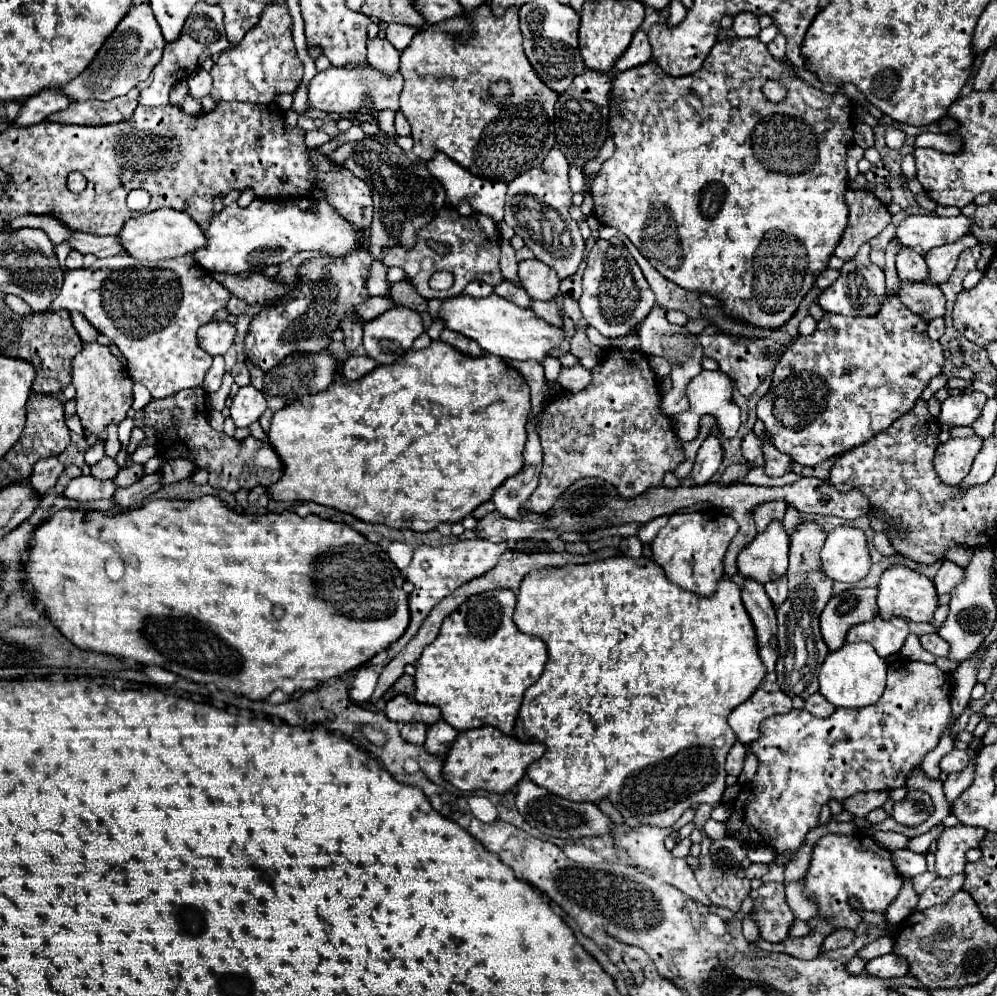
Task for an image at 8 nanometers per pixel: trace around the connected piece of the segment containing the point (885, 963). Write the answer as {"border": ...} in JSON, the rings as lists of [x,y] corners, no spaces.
{"border":[[[885,954],[885,956],[873,958],[865,966],[865,974],[873,976],[873,978],[883,978],[883,980],[905,976],[907,972],[909,972],[907,960],[905,958],[899,958],[895,954]]]}

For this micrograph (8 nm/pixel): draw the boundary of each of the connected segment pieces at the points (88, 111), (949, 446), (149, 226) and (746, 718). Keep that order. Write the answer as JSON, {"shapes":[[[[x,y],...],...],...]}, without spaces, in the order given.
{"shapes":[[[[133,88],[129,94],[113,98],[109,102],[99,102],[99,100],[71,102],[67,110],[51,114],[49,120],[59,124],[77,124],[77,126],[119,124],[129,120],[129,116],[133,116],[137,108],[137,96],[139,96],[139,88]]],[[[951,438],[947,444],[941,444],[933,458],[939,480],[945,486],[957,486],[969,474],[979,450],[981,438]]],[[[171,208],[153,210],[139,218],[127,220],[119,238],[123,242],[123,248],[139,260],[169,260],[205,248],[205,232],[201,230],[201,226],[185,212],[177,212]]],[[[767,674],[757,692],[737,706],[729,714],[729,726],[743,744],[751,744],[759,738],[759,726],[773,714],[787,714],[791,710],[791,698],[779,688],[775,674]]]]}

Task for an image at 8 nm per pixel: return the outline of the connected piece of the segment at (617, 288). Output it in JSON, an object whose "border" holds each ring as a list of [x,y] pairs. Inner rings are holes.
{"border":[[[597,240],[593,250],[589,252],[587,268],[583,274],[583,294],[579,298],[579,308],[595,330],[599,330],[605,338],[625,336],[629,330],[637,328],[641,320],[655,306],[655,294],[649,288],[641,268],[629,254],[627,246],[619,240]]]}

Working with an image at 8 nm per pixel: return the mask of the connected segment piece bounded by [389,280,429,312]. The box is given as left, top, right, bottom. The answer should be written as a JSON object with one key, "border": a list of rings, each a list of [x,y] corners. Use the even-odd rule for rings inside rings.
{"border":[[[407,280],[403,282],[395,282],[391,286],[391,300],[395,300],[395,304],[399,306],[407,306],[407,308],[415,308],[417,312],[425,312],[427,310],[427,298],[421,298],[419,292],[413,288],[413,284],[409,284]]]}

